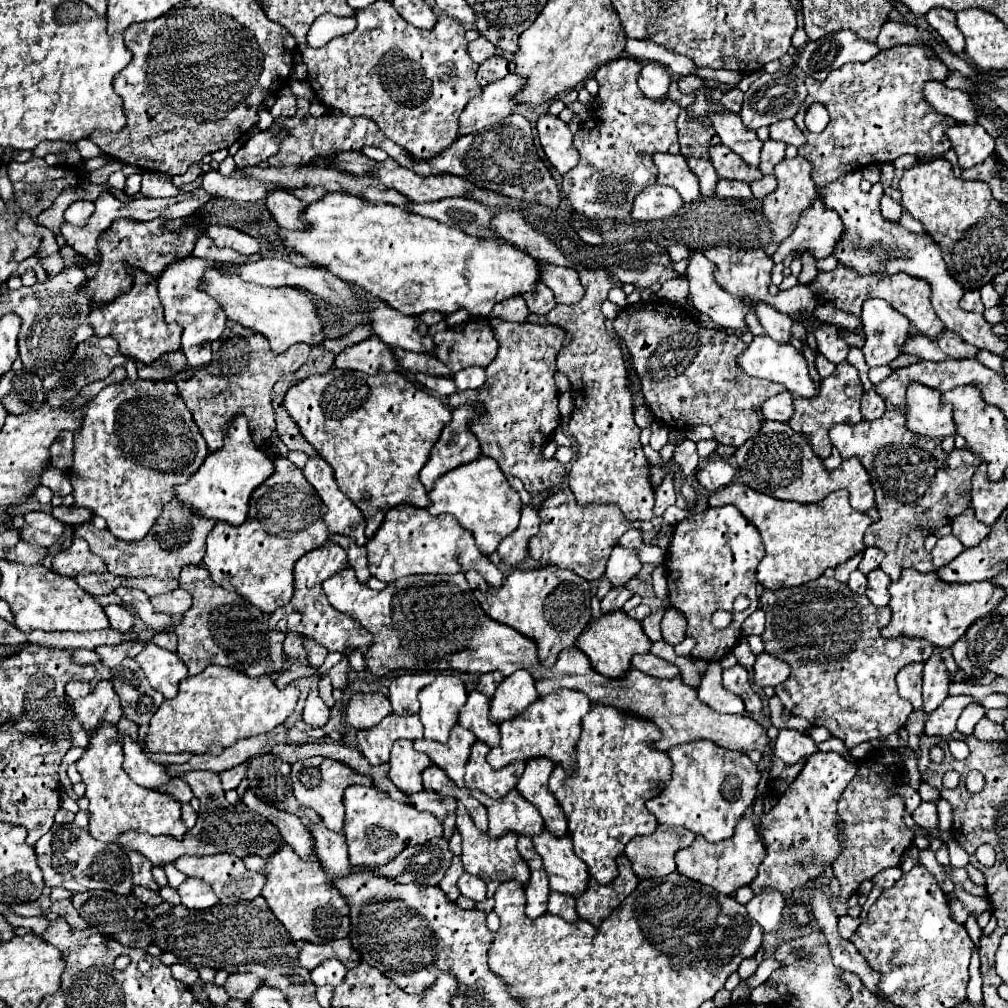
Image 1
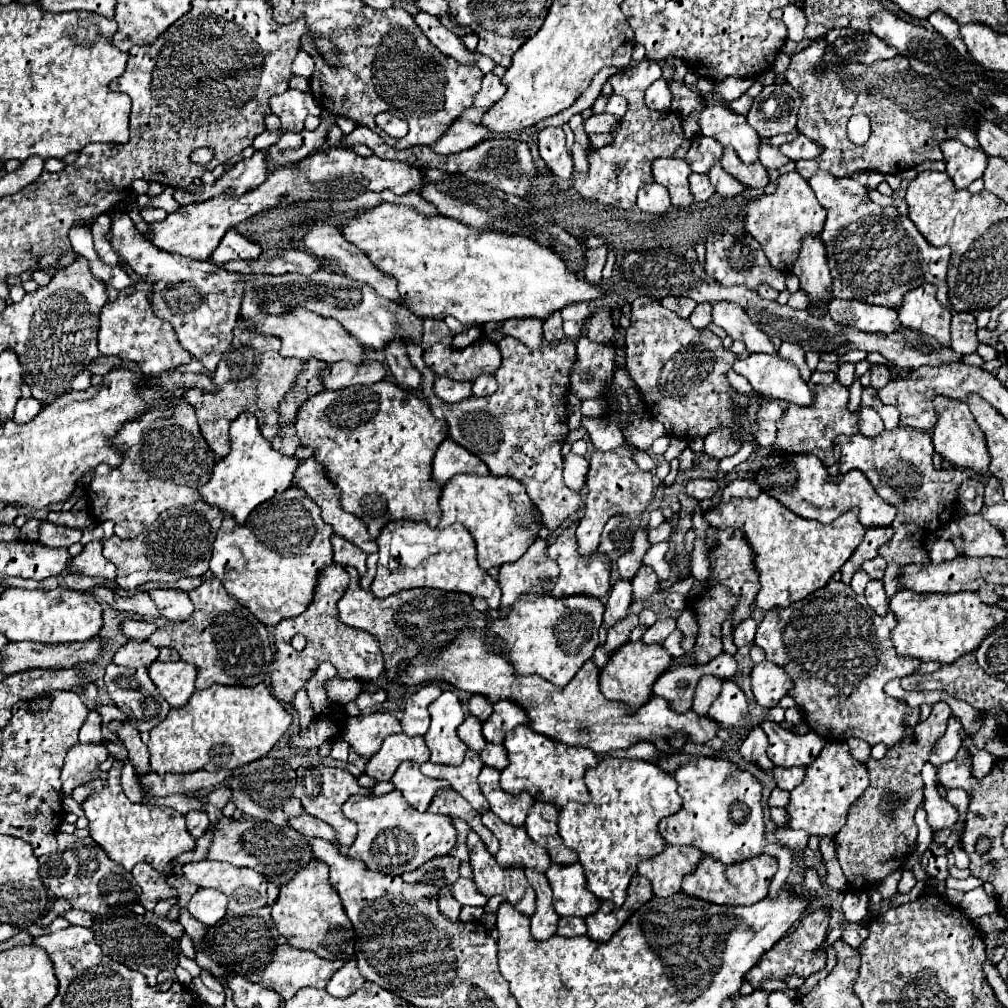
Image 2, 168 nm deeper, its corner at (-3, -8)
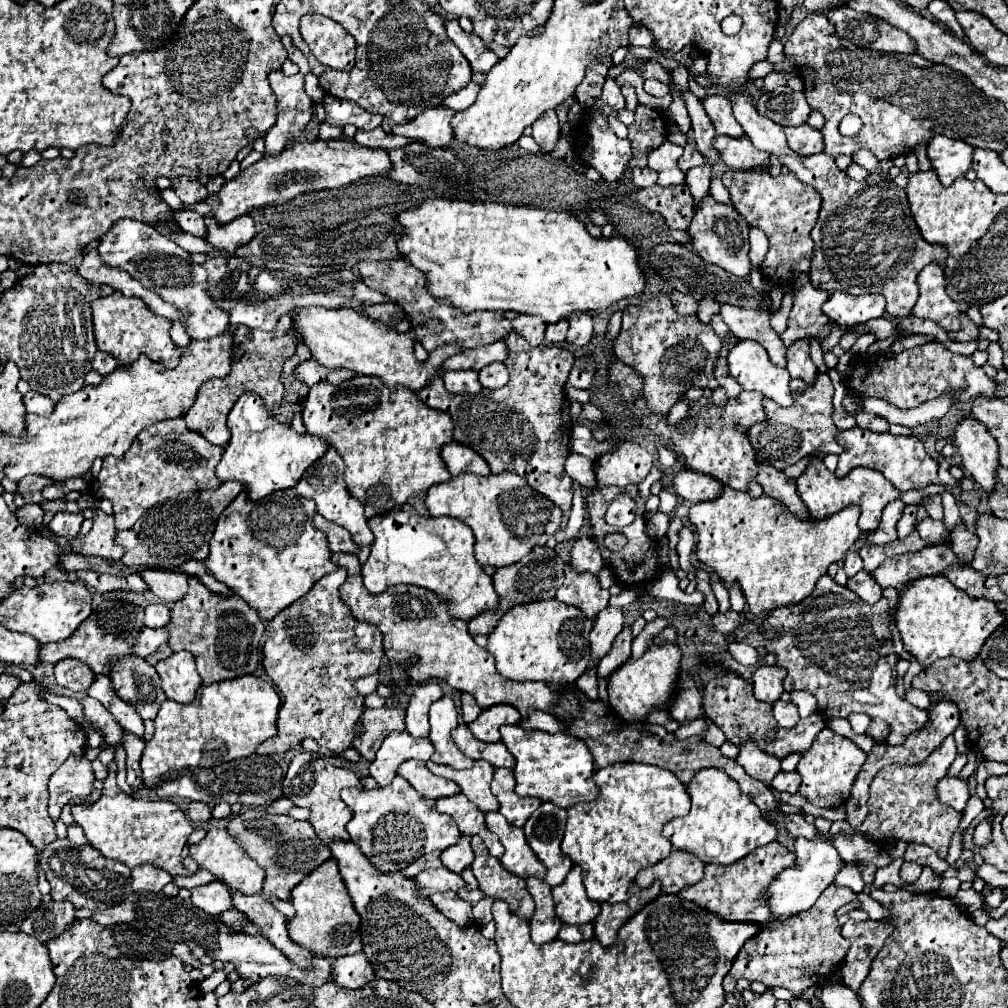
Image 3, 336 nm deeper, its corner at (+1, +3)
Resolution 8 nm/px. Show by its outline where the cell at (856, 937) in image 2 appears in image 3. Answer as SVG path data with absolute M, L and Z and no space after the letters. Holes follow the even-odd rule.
M849 919L841 927L841 935L851 943L847 957L843 961L843 985L857 991L869 973L873 957L879 953L887 935L893 931L891 925L881 921L853 921Z

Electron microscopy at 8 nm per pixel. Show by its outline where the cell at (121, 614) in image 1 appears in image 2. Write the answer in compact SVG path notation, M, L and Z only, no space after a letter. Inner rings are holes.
M125 620L123 622L123 634L127 638L147 640L155 630L157 630L157 624L147 622L147 620Z

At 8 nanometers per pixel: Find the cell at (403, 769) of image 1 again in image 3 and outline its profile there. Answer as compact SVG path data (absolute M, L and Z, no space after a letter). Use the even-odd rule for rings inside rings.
M409 759L405 763L399 765L397 771L401 777L405 777L411 787L425 799L437 799L437 797L449 797L449 795L457 795L461 789L445 779L445 777L437 777L433 775L427 767L425 761L417 761L417 759Z

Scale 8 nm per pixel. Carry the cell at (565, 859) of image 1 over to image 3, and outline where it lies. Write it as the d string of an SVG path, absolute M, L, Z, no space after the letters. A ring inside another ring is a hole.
M573 865L569 877L565 877L561 885L553 887L553 901L555 901L557 915L563 923L583 925L599 915L599 903L589 901L585 893L579 865Z

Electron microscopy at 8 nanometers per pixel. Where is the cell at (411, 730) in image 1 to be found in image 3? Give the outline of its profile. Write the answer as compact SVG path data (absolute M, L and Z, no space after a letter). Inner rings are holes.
M407 731L389 733L381 747L375 753L373 763L369 765L369 775L383 787L393 781L397 767L407 759L429 761L433 755L433 745L429 739L417 739Z

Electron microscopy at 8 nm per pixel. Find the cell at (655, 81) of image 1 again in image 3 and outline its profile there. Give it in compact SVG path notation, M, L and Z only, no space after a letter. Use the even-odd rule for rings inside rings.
M645 79L645 91L653 97L665 97L669 93L669 85L665 85L657 79Z

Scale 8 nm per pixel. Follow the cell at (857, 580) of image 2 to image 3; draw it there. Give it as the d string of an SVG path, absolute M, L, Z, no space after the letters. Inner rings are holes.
M849 551L845 555L845 561L843 561L843 567L845 567L845 573L847 577L855 577L861 569L863 569L863 563L861 563L861 557L857 551Z

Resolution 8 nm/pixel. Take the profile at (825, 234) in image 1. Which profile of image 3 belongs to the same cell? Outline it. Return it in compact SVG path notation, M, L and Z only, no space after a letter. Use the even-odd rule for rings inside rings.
M801 273L793 281L795 303L789 315L789 327L781 333L781 341L791 345L797 339L823 339L829 335L829 317L823 313L823 303L827 301L829 293L817 289L811 283L809 273Z

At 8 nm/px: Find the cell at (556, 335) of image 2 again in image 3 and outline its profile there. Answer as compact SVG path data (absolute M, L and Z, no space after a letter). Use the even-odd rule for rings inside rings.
M557 321L557 325L547 325L545 341L547 343L561 343L567 335L567 321Z

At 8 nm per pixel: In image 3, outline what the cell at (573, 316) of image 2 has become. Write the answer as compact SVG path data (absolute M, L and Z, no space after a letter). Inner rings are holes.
M573 313L569 317L569 331L567 331L567 341L573 345L587 345L593 335L593 321L589 313Z

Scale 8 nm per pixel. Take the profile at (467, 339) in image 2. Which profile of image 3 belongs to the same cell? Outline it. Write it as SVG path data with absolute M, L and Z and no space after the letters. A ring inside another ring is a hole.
M307 307L295 309L293 315L293 333L297 339L303 341L311 351L313 357L325 367L347 367L359 375L377 375L389 387L395 383L409 387L411 391L419 391L429 383L429 379L439 371L441 363L459 353L461 347L453 343L445 343L429 353L427 363L419 363L413 355L413 339L409 333L395 333L393 329L385 327L383 323L371 321L367 315L357 313L355 309L323 309L323 307Z

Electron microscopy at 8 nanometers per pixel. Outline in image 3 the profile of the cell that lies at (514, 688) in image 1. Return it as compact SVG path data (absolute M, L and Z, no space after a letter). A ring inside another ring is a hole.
M491 705L489 709L483 709L481 715L469 723L471 733L485 743L495 743L499 741L499 727L501 725L517 725L521 721L521 715L517 713L517 709L513 709L513 705Z

